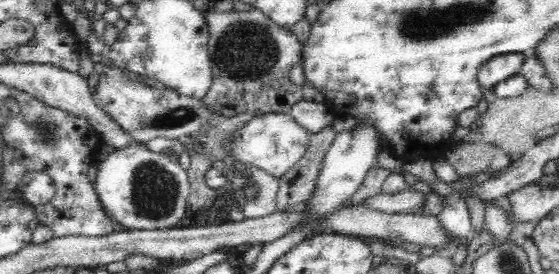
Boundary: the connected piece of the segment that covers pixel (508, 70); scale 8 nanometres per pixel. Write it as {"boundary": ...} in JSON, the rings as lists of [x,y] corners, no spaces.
{"boundary":[[[523,53],[494,57],[480,67],[477,74],[478,84],[482,90],[493,90],[499,82],[519,74],[524,60],[525,54]]]}

